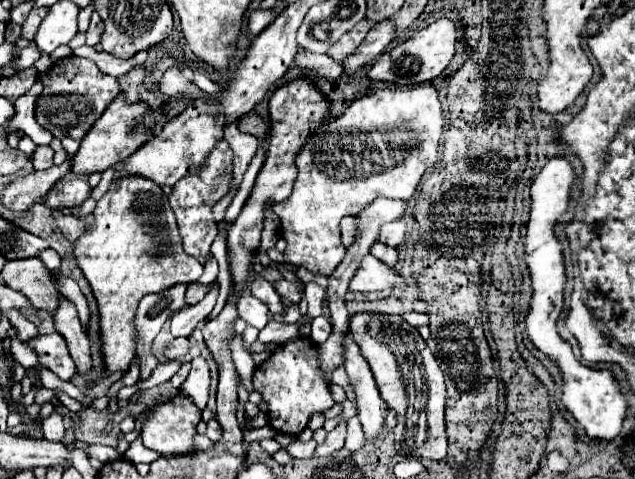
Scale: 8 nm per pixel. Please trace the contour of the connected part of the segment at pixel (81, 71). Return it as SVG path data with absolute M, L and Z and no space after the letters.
M74 55L56 61L46 73L40 73L40 83L44 89L36 99L36 119L42 127L50 129L56 139L82 139L120 93L118 79L104 75L90 59Z

